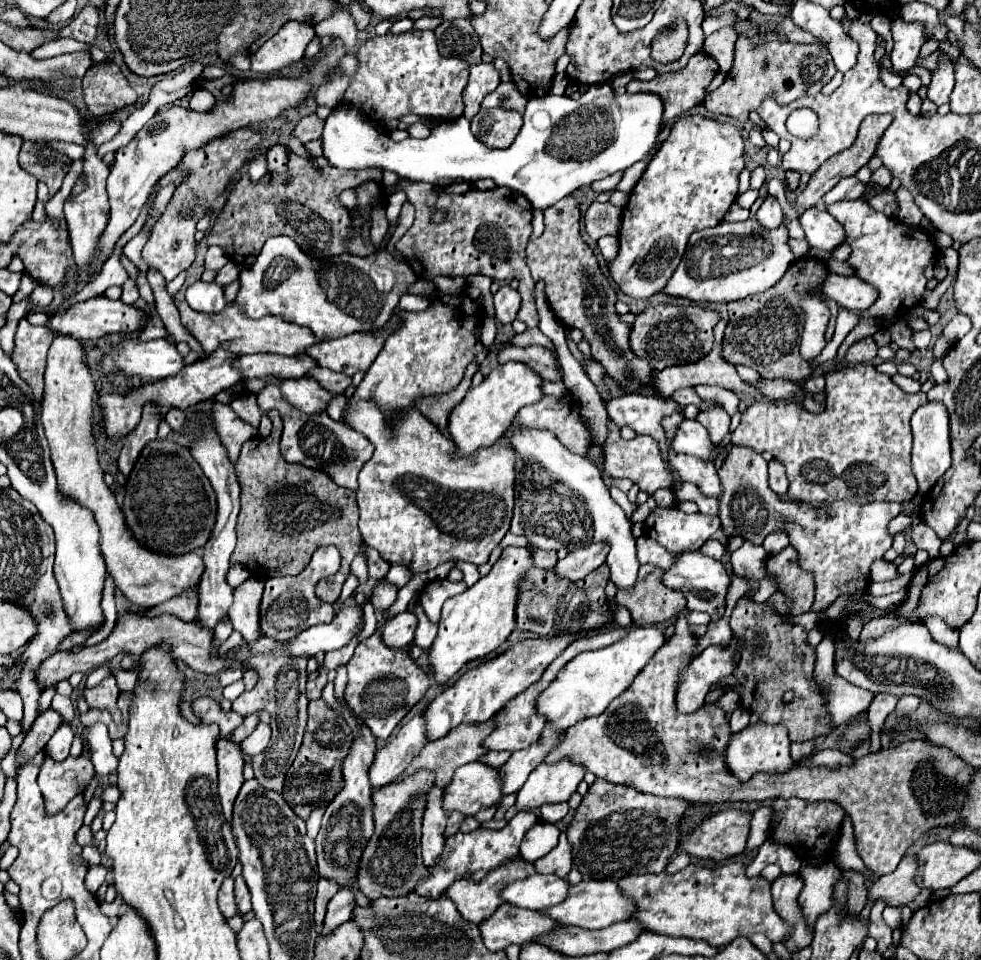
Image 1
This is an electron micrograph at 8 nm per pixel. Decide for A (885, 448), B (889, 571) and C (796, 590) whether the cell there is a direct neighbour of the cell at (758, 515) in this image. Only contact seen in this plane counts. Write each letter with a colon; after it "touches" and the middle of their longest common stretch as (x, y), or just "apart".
A: touches (842, 500)
B: touches (870, 566)
C: touches (807, 572)

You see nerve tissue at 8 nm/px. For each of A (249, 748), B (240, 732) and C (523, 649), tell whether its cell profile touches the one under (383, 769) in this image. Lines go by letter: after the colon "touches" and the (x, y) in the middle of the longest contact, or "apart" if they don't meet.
A: apart
B: apart
C: touches (424, 727)

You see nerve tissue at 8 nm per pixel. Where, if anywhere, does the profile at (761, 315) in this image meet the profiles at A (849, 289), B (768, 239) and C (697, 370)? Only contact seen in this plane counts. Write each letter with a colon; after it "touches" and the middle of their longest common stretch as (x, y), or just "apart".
A: touches (823, 281)
B: touches (765, 289)
C: touches (724, 357)

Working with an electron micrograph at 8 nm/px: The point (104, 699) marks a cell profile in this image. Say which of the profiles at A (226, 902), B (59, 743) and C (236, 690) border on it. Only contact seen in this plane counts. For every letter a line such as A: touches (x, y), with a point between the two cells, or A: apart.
A: apart
B: apart
C: apart

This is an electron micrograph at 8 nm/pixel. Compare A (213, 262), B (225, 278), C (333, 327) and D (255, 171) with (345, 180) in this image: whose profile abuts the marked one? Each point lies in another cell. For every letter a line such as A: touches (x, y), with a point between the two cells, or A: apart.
A: touches (226, 254)
B: touches (237, 263)
C: touches (297, 246)
D: touches (250, 178)

